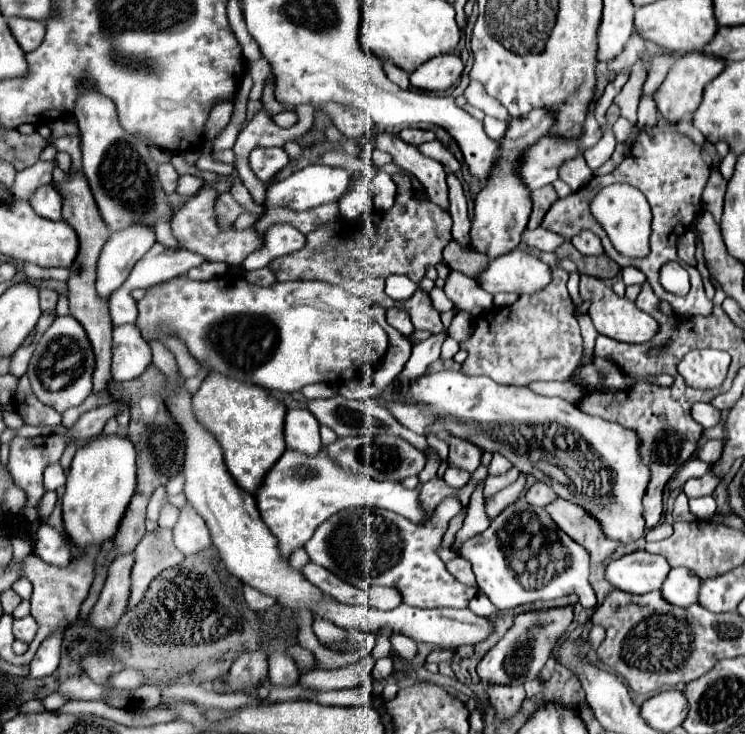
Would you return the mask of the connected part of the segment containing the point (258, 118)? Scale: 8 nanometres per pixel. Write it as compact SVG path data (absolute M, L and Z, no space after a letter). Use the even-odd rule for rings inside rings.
M309 104L297 105L297 107L295 107L295 113L299 115L300 119L297 124L289 129L283 129L273 123L272 117L269 116L266 111L259 111L259 113L245 125L245 129L243 129L243 131L239 133L239 137L237 137L237 143L235 143L235 147L233 147L233 151L235 151L235 169L239 171L239 177L241 177L243 185L249 189L249 193L253 193L253 199L255 199L257 203L263 203L263 201L265 201L265 185L263 185L263 183L255 177L255 173L251 171L251 167L249 167L249 163L247 163L249 153L251 153L253 147L283 147L287 141L295 140L311 129L315 118L313 107Z

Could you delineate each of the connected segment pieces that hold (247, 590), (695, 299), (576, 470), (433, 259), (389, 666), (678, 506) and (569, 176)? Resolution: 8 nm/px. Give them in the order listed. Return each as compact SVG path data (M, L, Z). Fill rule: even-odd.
M249 585L243 587L243 597L245 597L245 603L249 605L249 609L255 611L255 613L265 613L265 611L269 611L269 609L273 607L273 603L275 603L271 597L259 593L257 589L253 589L253 587L249 587Z
M687 265L685 269L691 277L691 291L685 297L667 293L666 300L675 313L685 313L685 315L689 315L689 313L709 313L709 309L713 309L713 301L709 301L707 295L705 295L699 271L691 265Z
M439 371L439 373L425 373L409 383L393 383L385 389L375 389L371 377L363 379L349 379L339 385L339 393L345 399L359 399L359 401L375 401L389 409L389 413L409 431L417 435L437 435L439 431L447 431L453 437L465 439L489 453L501 453L507 457L521 473L533 475L539 481L545 481L561 499L573 501L595 515L601 523L603 531L611 537L621 541L623 545L637 541L643 537L645 521L641 515L641 497L645 485L649 481L649 469L641 463L639 455L639 441L633 431L623 429L617 423L609 423L599 417L589 417L581 413L573 403L567 403L561 397L543 397L533 393L527 387L505 387L497 385L489 377L469 377L461 371ZM385 393L399 393L403 401L385 401Z
M393 173L393 181L397 185L397 197L395 205L387 211L373 209L373 221L371 213L355 219L355 221L333 221L325 227L311 231L307 235L307 243L303 249L273 259L267 267L275 273L277 281L289 281L289 279L325 279L329 283L345 285L351 293L359 297L371 297L375 295L375 303L379 303L383 309L389 307L401 307L409 313L411 323L415 331L429 331L429 333L441 333L443 323L439 319L439 311L433 309L429 295L421 289L417 289L409 299L405 301L393 301L385 295L385 279L393 273L407 275L411 281L419 283L427 267L437 265L443 257L443 247L451 241L451 217L449 213L437 209L429 199L417 199L415 187L411 183L411 177L403 173Z
M385 657L385 659L377 659L375 663L375 669L373 669L373 681L383 681L387 677L393 675L393 663L391 663L391 657Z
M681 493L681 495L675 499L673 517L675 517L675 521L691 521L691 519L695 519L695 515L689 511L689 505L687 505L687 497L685 497L685 493Z
M575 155L573 159L565 161L563 167L559 167L559 179L565 181L571 191L579 191L593 179L593 171L587 167L583 155Z

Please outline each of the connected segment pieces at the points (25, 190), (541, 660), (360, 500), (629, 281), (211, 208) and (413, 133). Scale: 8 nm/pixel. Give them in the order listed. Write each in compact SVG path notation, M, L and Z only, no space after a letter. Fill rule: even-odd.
M37 161L33 167L19 171L15 183L11 185L11 195L23 201L29 201L31 195L41 187L51 183L51 171L55 161Z
M573 605L557 607L557 609L539 609L537 613L531 613L531 611L519 613L515 617L513 627L495 643L495 647L491 647L491 651L477 665L477 675L479 675L481 683L485 683L485 685L523 685L527 681L537 679L539 671L543 669L543 665L549 659L549 645L553 645L553 641L557 641L557 637L561 637L567 631L571 621L573 621Z
M287 449L267 473L255 499L263 521L279 539L279 549L283 557L289 557L295 547L303 547L309 537L313 537L315 529L341 509L367 505L381 507L407 517L415 525L425 525L433 515L421 507L419 489L405 489L401 481L377 481L363 473L349 471L337 465L337 461L329 457L329 453L323 449L313 457Z
M629 265L629 267L625 267L623 271L621 271L621 275L623 275L623 281L625 281L625 285L633 285L633 283L637 283L637 285L643 285L645 283L645 275L637 269L637 267L633 267L633 265Z
M201 187L201 191L191 197L185 207L181 207L173 219L171 219L171 229L173 229L173 235L177 237L177 241L189 249L189 251L195 251L195 253L201 253L207 261L221 261L221 263L227 263L227 265L241 265L243 259L261 249L263 247L263 241L261 241L261 235L255 233L253 227L249 229L235 229L233 225L229 229L221 229L219 223L217 223L217 213L215 213L215 199L217 199L217 191L213 187Z
M413 127L403 129L403 131L399 133L399 137L401 137L405 143L411 143L411 145L421 145L421 143L425 143L425 141L433 141L433 139L435 139L435 135L433 135L431 131L413 129Z

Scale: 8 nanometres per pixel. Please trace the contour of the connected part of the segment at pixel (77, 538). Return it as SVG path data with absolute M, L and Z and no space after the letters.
M125 435L99 437L75 453L63 495L63 527L75 547L101 545L117 535L125 509L135 493L135 449Z

